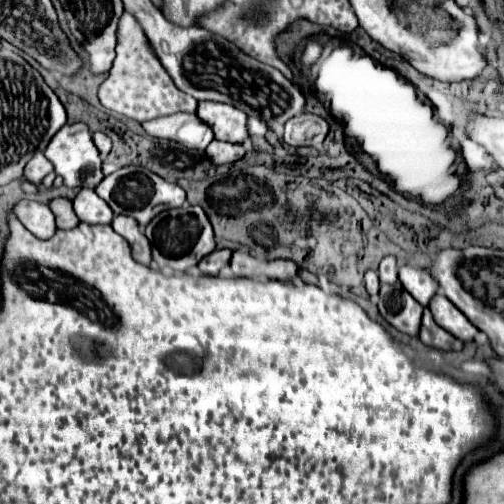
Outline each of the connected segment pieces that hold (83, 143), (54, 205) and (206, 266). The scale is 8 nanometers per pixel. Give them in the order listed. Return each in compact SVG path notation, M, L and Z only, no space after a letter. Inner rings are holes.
M61 127L47 145L45 157L53 163L55 173L63 177L63 185L67 187L95 189L103 179L99 151L87 127Z
M55 199L55 201L51 201L49 207L51 207L51 211L53 211L55 219L57 219L59 229L73 229L73 227L79 225L79 219L77 219L77 215L75 215L75 211L71 207L71 201Z
M219 249L219 251L213 251L211 255L207 255L205 259L201 259L199 263L199 269L203 275L219 275L221 267L229 263L231 259L231 249Z

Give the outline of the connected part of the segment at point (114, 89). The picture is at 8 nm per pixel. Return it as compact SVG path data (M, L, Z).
M125 11L119 21L119 29L117 29L117 57L113 61L109 77L99 87L101 105L109 111L121 113L139 123L161 117L161 115L177 113L177 111L195 113L197 99L185 95L183 91L177 91L175 83L169 79L169 75L161 67L159 59L155 59L153 53L149 51L149 45L145 39L147 37L145 37L141 25L135 21L135 17L131 13Z

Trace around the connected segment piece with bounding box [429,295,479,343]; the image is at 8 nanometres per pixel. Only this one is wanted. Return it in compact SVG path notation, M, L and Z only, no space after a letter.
M435 295L429 303L429 309L433 313L433 319L437 319L437 325L445 327L451 335L457 335L461 341L473 341L473 337L479 333L479 329L443 295Z

